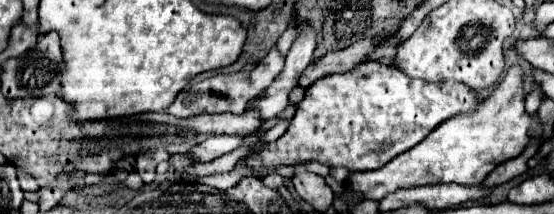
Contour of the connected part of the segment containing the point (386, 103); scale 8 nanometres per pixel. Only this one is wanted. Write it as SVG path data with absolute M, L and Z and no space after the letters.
M364 62L346 74L330 74L314 82L306 90L304 100L298 104L298 112L284 136L280 136L276 142L264 144L260 150L246 156L246 166L258 172L262 168L274 170L280 166L294 166L300 162L316 160L330 168L344 166L350 172L376 170L396 158L398 154L422 142L436 126L446 122L448 118L458 114L472 114L484 98L486 96L476 90L470 90L462 82L424 82L418 78L408 78L402 70L386 66L382 62Z

